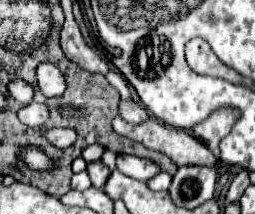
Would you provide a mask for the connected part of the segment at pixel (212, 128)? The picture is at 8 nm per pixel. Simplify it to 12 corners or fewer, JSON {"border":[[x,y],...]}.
{"border":[[220,109],[192,135],[220,157],[218,143],[232,129],[238,111]]}

